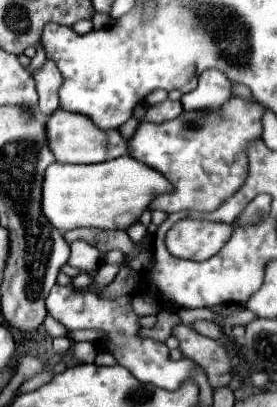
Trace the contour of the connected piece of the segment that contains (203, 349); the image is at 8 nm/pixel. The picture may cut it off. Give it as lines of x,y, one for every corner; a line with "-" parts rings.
178,323
172,329
172,335
178,339
182,355
196,361
206,371
212,389
226,387
230,383
232,379
230,355
218,341
196,333
192,327
184,323

